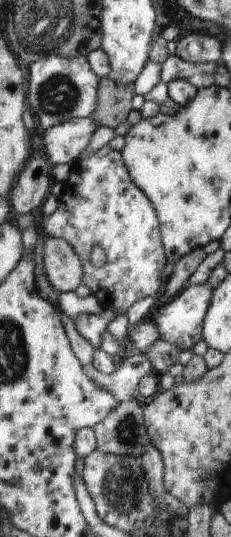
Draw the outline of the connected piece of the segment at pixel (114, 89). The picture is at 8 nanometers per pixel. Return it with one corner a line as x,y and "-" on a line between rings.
108,77
100,78
97,110
91,116
99,126
116,128
130,114
134,84
121,85

